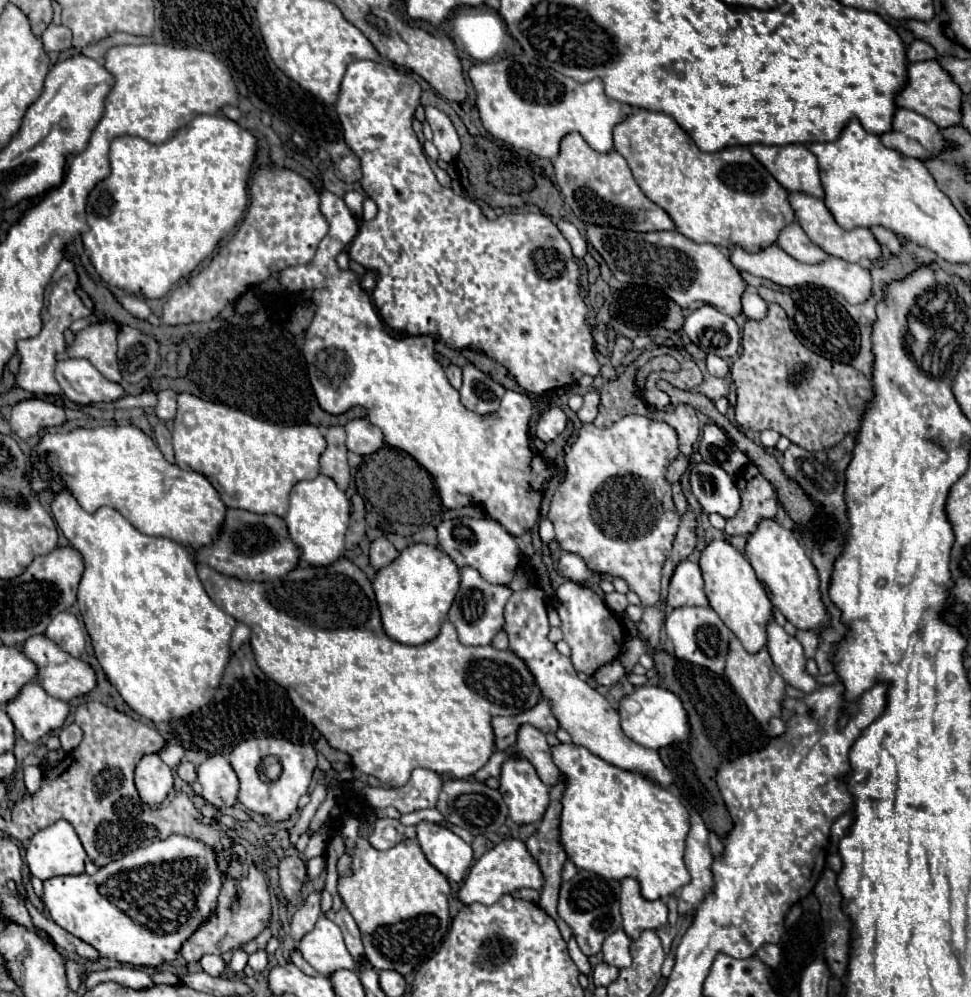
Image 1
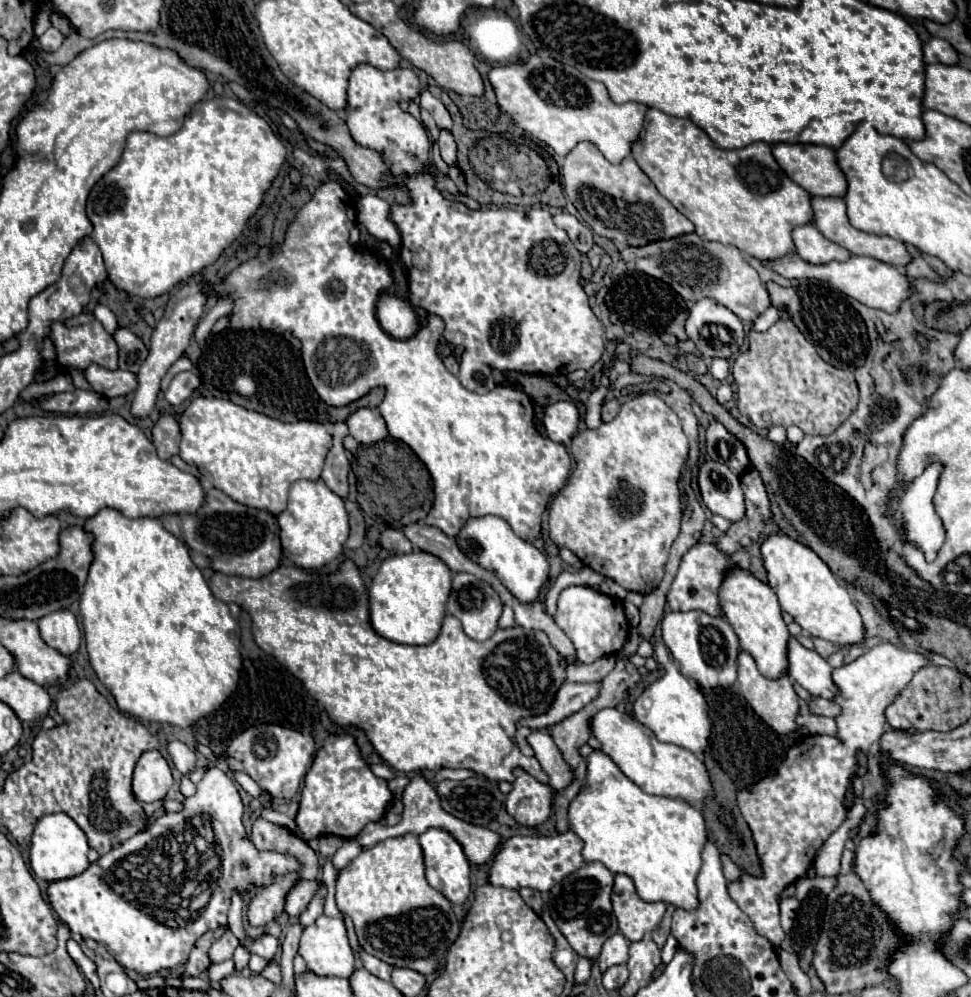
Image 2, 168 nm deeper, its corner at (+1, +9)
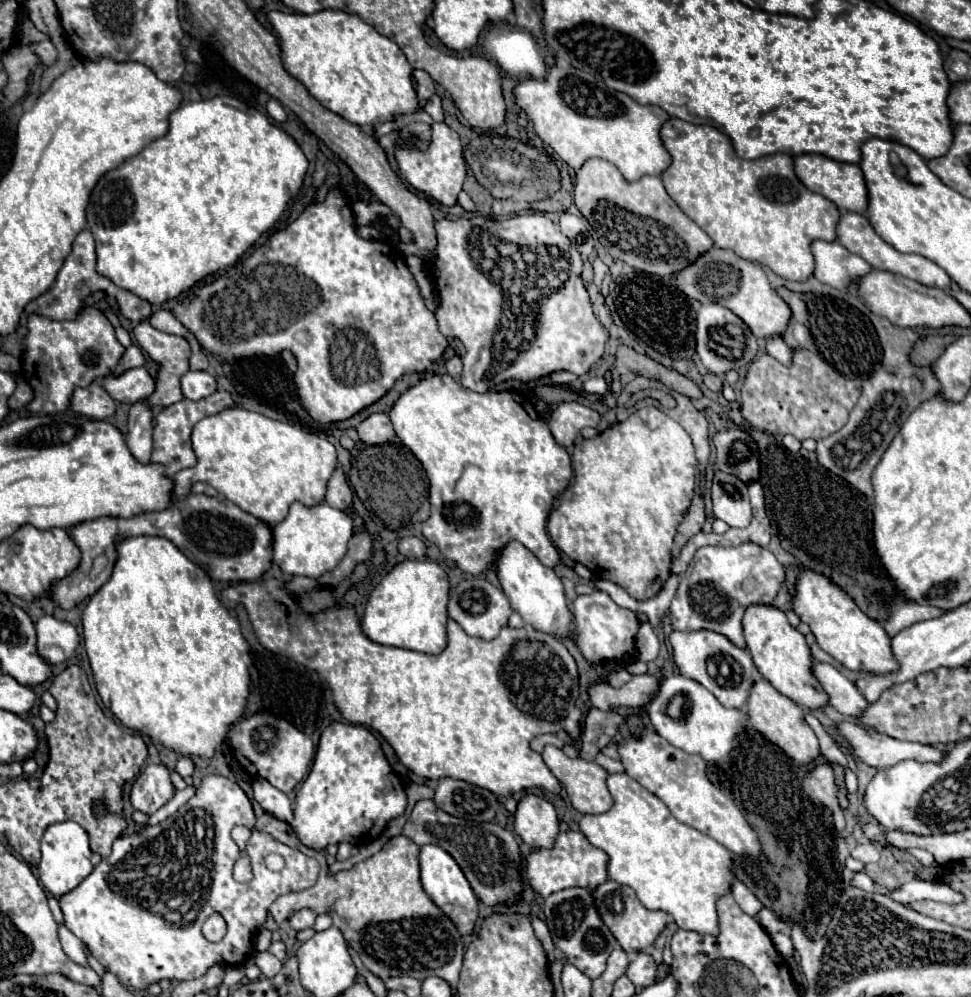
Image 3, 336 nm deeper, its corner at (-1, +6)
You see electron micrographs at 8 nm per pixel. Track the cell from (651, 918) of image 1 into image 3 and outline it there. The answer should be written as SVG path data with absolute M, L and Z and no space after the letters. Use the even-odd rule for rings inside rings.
M608 879L604 885L596 887L592 891L594 897L594 907L600 915L600 919L604 921L604 925L612 931L612 935L616 937L618 945L626 951L626 953L638 953L644 951L646 947L650 947L654 943L654 939L664 931L666 927L666 919L668 915L664 911L650 911L646 909L636 893L630 887L624 887L612 879Z

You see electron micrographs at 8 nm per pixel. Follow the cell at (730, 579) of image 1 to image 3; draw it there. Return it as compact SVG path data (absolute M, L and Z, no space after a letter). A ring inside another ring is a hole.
M752 605L744 615L744 637L748 651L754 657L758 671L772 683L776 691L808 709L822 709L828 705L828 695L822 691L818 679L812 673L812 653L800 631L796 631L786 615L772 605Z

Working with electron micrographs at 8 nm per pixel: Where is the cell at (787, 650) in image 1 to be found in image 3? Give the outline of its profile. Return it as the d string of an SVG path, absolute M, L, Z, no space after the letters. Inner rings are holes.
M814 663L814 675L822 683L824 691L830 697L830 705L840 711L844 717L862 717L862 713L868 709L868 701L858 691L858 687L846 679L836 667L828 663Z

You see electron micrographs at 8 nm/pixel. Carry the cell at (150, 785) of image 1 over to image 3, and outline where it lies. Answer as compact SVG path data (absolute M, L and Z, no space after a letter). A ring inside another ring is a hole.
M148 765L132 785L130 803L134 809L152 815L162 805L166 805L174 795L174 785L170 781L168 769L164 765Z

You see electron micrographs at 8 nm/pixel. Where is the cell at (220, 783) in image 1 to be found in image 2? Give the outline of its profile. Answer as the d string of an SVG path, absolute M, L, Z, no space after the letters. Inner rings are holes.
M212 764L206 768L206 774L198 784L198 792L184 800L184 810L180 814L162 814L146 832L140 832L112 848L82 874L50 882L48 900L72 934L80 934L82 938L92 938L104 944L110 956L126 968L142 974L156 974L164 968L186 964L186 956L190 954L194 940L204 932L226 924L232 890L246 890L250 884L260 888L270 884L274 874L286 874L300 868L290 856L258 852L254 844L246 840L242 814L244 804L232 778Z

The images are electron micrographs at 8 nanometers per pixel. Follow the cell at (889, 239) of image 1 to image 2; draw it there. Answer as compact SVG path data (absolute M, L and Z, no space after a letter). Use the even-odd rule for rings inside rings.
M906 244L906 250L910 254L910 262L904 266L904 272L906 276L912 280L912 278L918 278L918 276L928 276L932 280L938 280L938 274L926 264L926 260L922 258L922 254L912 246L912 244Z

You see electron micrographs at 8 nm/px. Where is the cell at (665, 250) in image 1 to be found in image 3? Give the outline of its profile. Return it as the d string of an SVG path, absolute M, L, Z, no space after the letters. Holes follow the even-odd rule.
M714 247L712 251L704 253L696 263L688 265L684 271L672 277L674 283L682 293L690 299L698 299L700 303L720 303L730 311L736 311L744 323L748 323L750 331L756 337L772 339L774 335L784 335L790 323L790 307L788 303L770 287L766 273L760 265L740 259L734 251L724 251Z

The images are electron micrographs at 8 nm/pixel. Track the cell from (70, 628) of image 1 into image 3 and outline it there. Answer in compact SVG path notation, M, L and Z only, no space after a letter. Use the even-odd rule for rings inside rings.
M44 615L36 623L36 633L38 633L38 655L48 663L48 665L58 665L70 659L78 647L78 631L66 623L58 621L50 615Z

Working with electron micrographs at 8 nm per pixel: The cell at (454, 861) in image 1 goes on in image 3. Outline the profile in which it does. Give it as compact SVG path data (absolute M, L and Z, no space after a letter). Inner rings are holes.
M424 845L424 847L420 847L420 881L422 881L422 887L428 893L428 897L456 925L458 933L462 937L472 935L474 927L476 927L476 919L478 919L478 899L476 899L472 887L468 885L462 869L452 859L452 855L448 855L444 849L440 849L436 845Z

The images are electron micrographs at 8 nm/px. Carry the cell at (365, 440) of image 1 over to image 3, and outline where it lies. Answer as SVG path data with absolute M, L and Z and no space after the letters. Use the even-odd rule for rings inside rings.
M374 413L366 421L362 421L358 427L358 437L368 445L382 445L396 439L396 433L392 429L392 421L386 413Z

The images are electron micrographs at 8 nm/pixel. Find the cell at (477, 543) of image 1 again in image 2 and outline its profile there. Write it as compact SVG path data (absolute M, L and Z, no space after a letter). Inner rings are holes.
M480 516L468 518L460 532L456 534L458 548L478 566L490 570L498 576L498 580L520 600L520 602L534 602L540 594L540 588L548 580L548 562L546 556L534 548L530 542L518 538L510 524L498 516Z

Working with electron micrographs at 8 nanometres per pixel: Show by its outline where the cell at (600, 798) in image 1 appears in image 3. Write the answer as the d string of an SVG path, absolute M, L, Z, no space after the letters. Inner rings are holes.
M618 773L608 775L608 789L612 791L614 807L602 815L584 815L580 821L580 831L588 837L592 845L608 853L610 879L634 889L644 907L670 913L680 929L696 931L700 935L718 935L716 901L732 889L732 853L714 839L708 839L708 835L700 835L696 829L676 821L670 809L656 795L646 791L636 779Z

